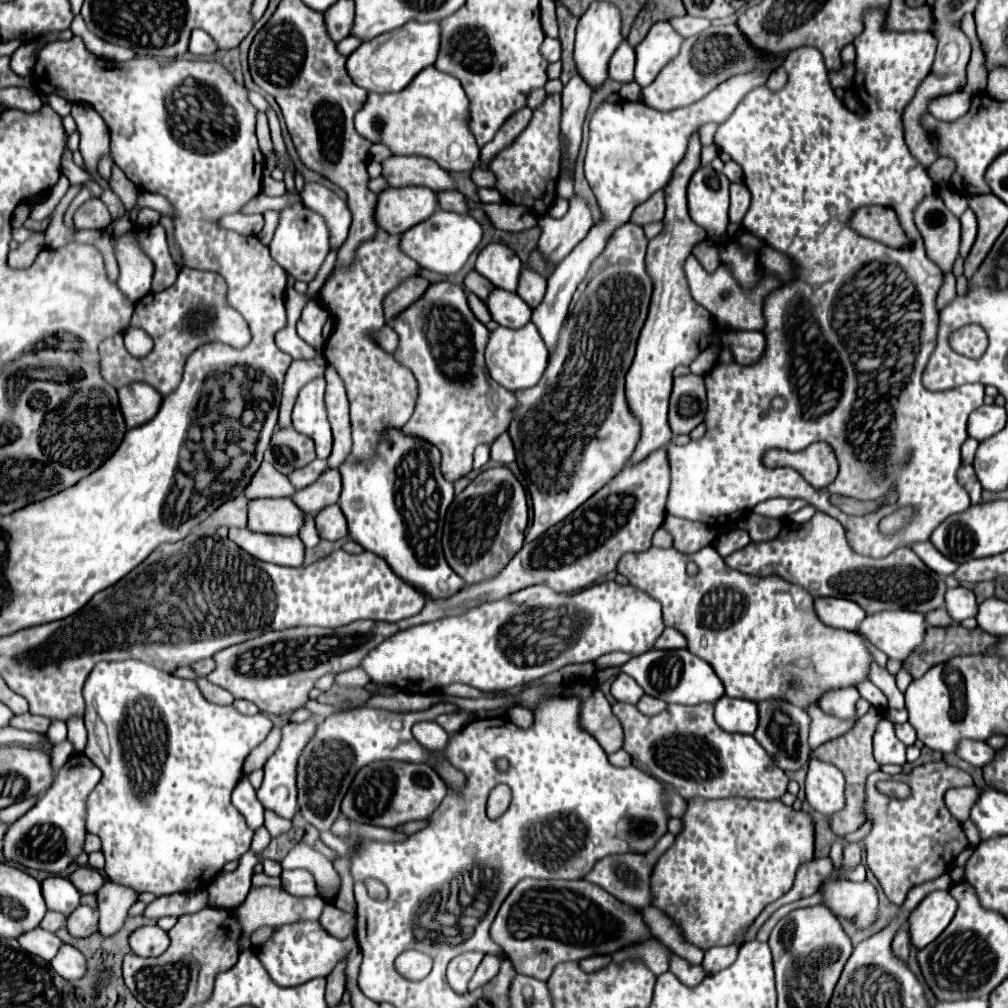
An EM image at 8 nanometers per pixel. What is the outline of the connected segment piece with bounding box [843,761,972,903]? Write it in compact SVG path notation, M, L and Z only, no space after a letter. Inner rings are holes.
M930 761L930 763L924 763L920 767L914 767L908 775L906 773L900 773L900 775L886 775L882 771L876 771L868 777L866 781L866 801L864 801L864 817L868 823L872 823L872 829L866 837L862 837L860 841L853 842L844 847L843 851L843 864L845 869L851 869L861 863L862 851L866 851L866 859L868 859L868 867L870 871L876 875L876 879L882 883L882 889L886 893L886 897L894 903L904 903L908 891L920 883L926 883L926 881L932 881L936 877L940 877L946 867L966 849L972 847L972 843L968 845L968 839L962 831L962 825L956 821L956 817L948 811L948 807L944 805L944 793L950 789L950 787L966 787L966 785L972 785L972 777L958 769L958 767L950 767L946 765L944 761ZM882 779L894 779L894 781L902 781L906 783L910 789L912 789L912 795L904 801L900 799L892 799L892 797L886 797L882 793L876 791L876 783L882 781Z

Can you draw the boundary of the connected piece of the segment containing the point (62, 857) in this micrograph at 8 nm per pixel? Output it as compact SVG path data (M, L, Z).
M82 753L72 755L68 763L58 771L56 783L36 801L36 805L14 821L4 839L4 857L28 869L60 873L78 853L84 851L86 837L86 799L98 785L102 771Z

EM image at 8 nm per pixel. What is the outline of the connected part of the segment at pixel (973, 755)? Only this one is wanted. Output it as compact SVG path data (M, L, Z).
M962 739L956 745L956 755L964 761L968 761L970 765L976 767L984 767L986 763L990 763L994 759L994 749L990 745L986 745L984 741L972 741L972 739Z

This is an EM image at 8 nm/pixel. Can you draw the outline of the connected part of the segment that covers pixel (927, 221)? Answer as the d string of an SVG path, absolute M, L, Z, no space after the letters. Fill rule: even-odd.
M934 193L916 205L914 223L922 233L928 259L932 259L944 273L952 271L960 245L960 221Z

